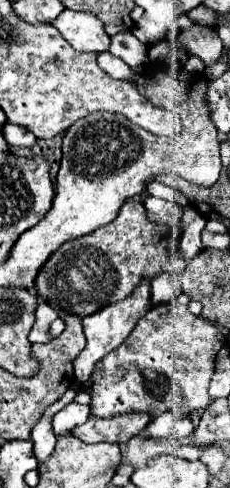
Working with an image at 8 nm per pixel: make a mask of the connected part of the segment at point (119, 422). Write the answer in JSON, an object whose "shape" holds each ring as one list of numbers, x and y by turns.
{"shape":[[91,415,87,423,79,425,79,429,73,429,71,435,79,437,85,443,123,443,131,437,143,433,147,427,147,421,151,417,147,415,123,415,123,417,111,417,111,419,99,419]]}

